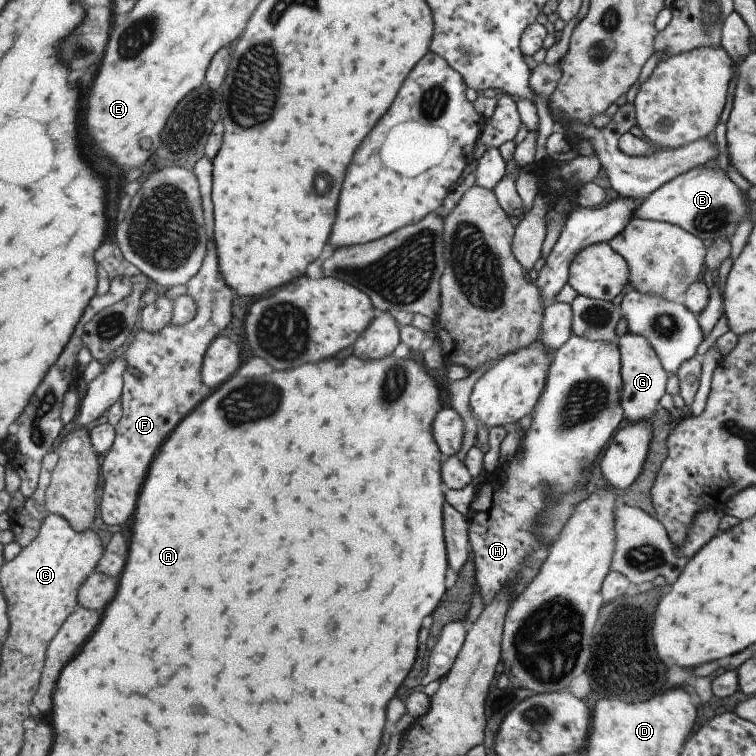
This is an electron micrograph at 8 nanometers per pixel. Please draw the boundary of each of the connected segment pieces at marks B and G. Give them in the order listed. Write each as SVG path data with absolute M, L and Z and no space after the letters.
M717 165L711 168L699 166L679 174L651 192L636 204L632 218L667 222L708 243L719 238L730 240L735 226L750 212L750 204L747 195L741 194L741 190Z
M626 332L614 342L620 355L621 393L619 406L621 406L623 418L629 424L645 422L659 407L658 402L665 394L667 374L661 368L655 352L651 350L649 342L643 336L635 336L635 334Z

